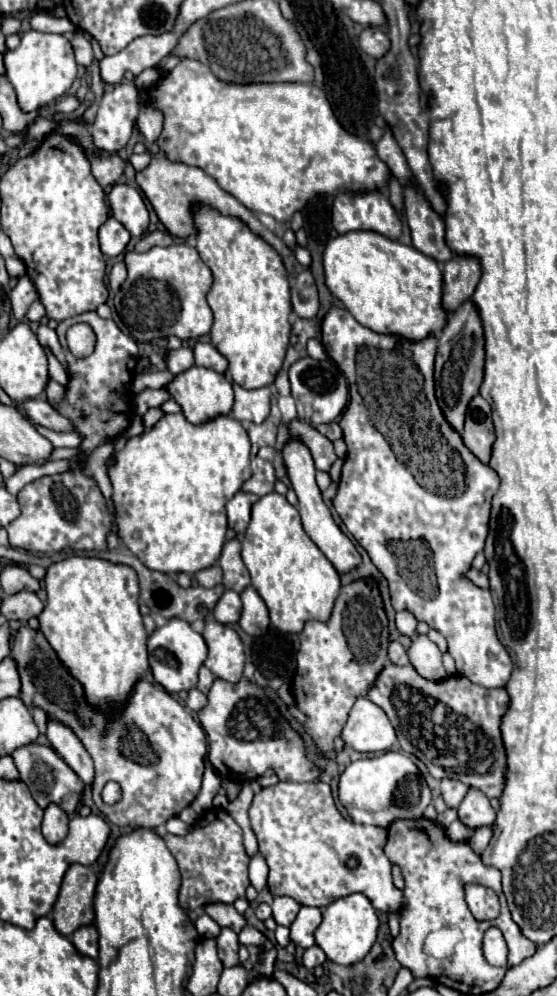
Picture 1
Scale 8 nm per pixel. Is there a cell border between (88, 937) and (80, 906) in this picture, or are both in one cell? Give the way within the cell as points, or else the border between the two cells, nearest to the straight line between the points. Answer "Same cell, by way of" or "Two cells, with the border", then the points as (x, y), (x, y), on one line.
Two cells, with the border (69, 937), (72, 937), (72, 934), (74, 934), (74, 932), (76, 932), (78, 928), (82, 928), (82, 926), (89, 926), (90, 924), (94, 923)

